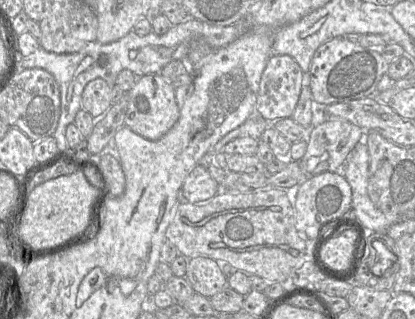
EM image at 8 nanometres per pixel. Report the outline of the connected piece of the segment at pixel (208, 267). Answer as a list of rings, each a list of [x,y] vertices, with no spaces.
[[[209,257],[188,259],[185,277],[196,293],[207,298],[213,297],[228,285],[228,278],[217,261]]]

